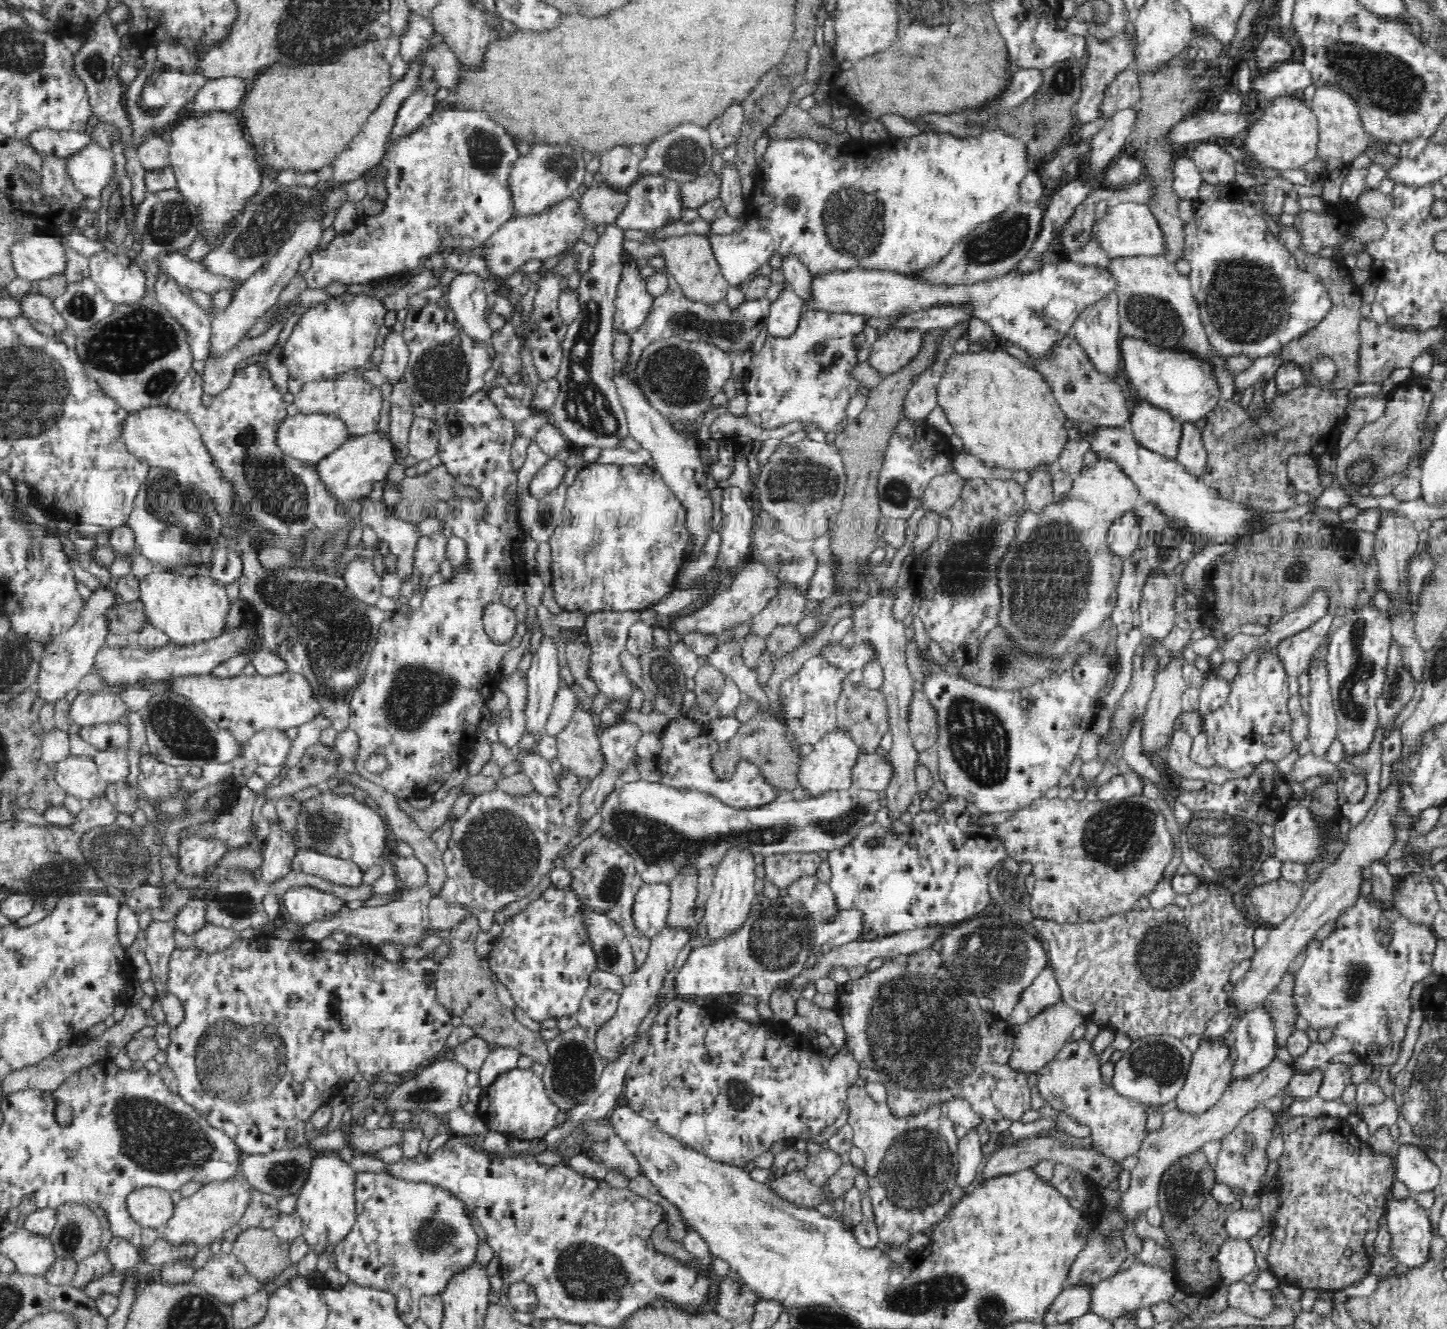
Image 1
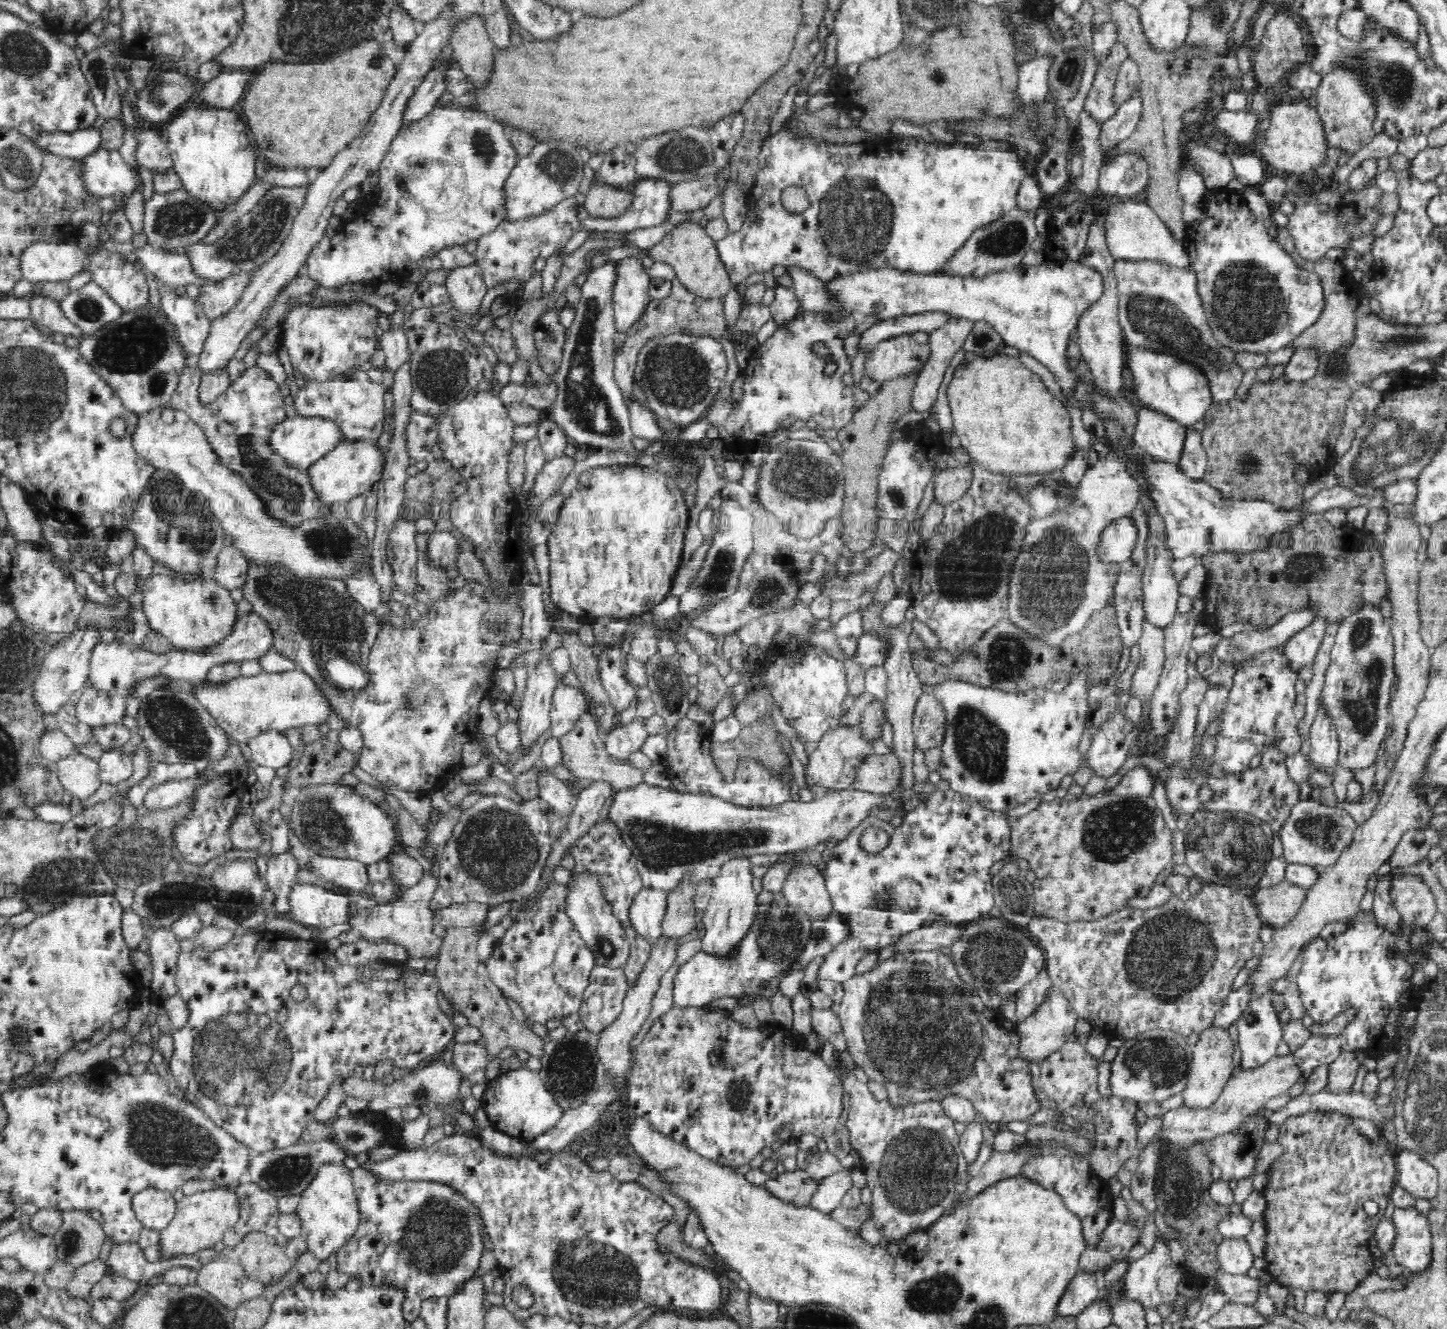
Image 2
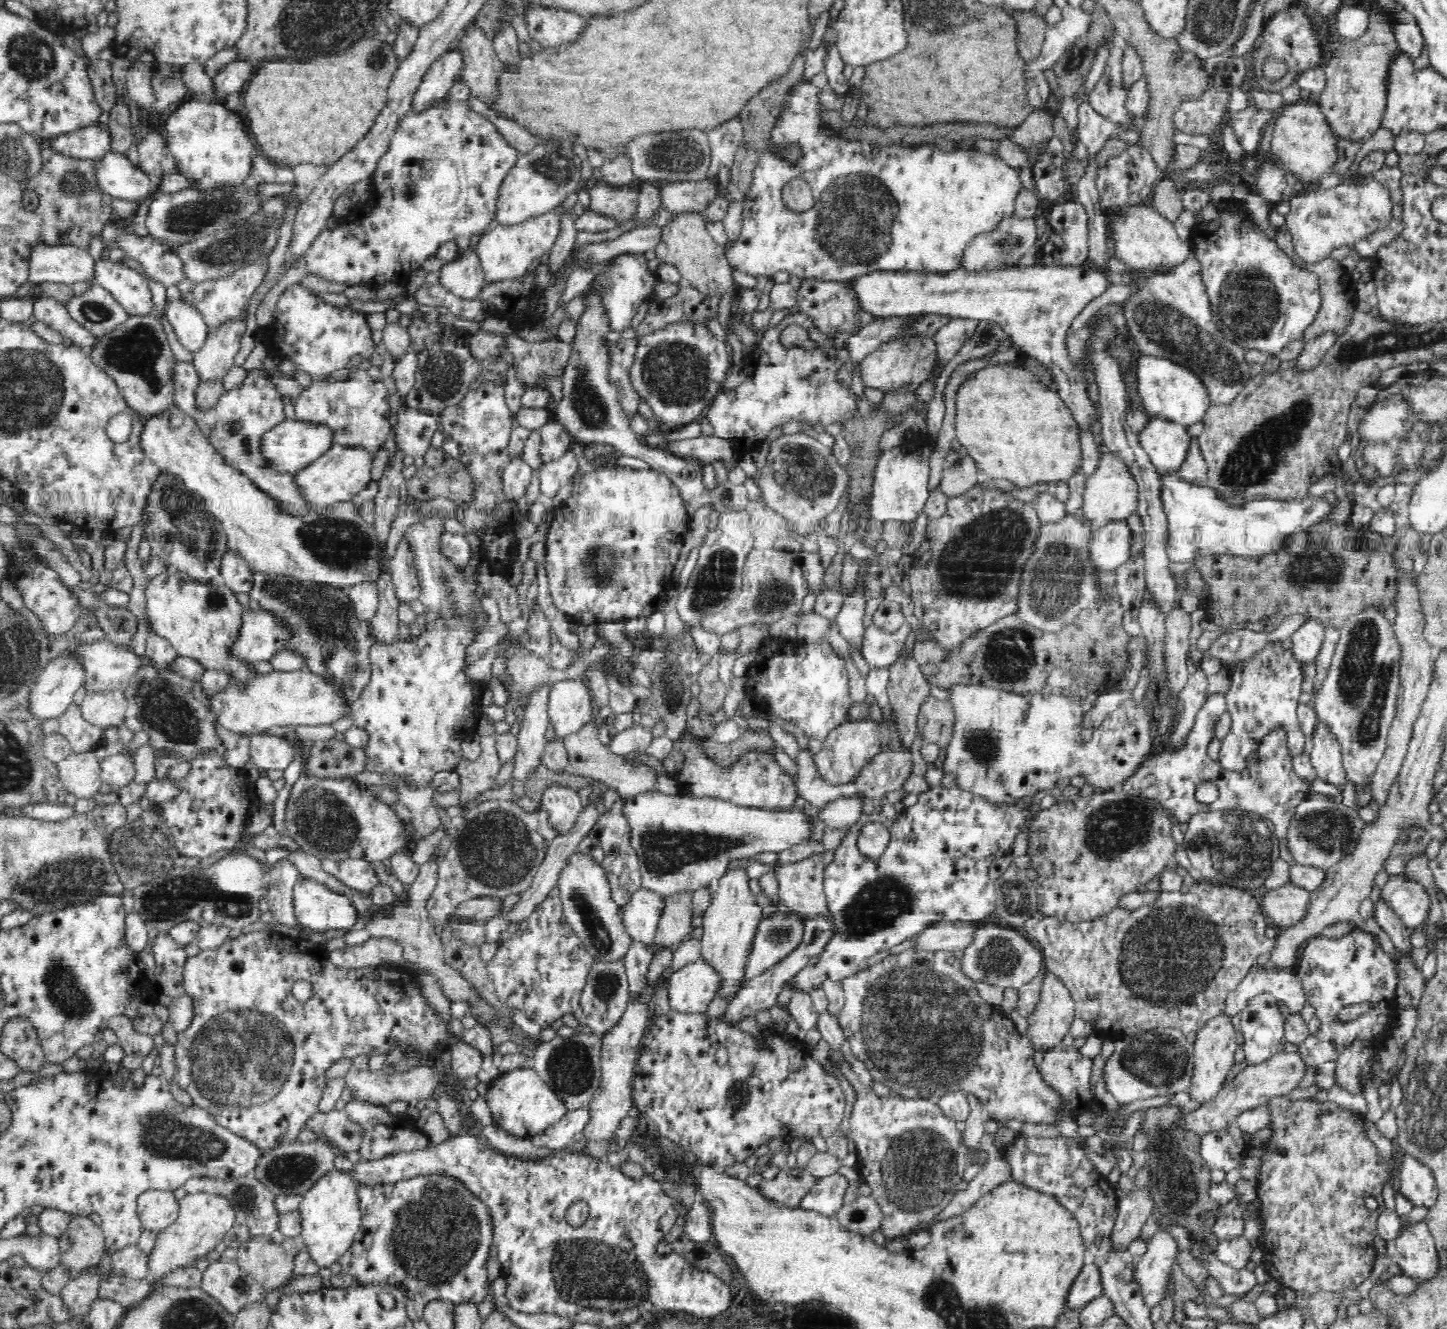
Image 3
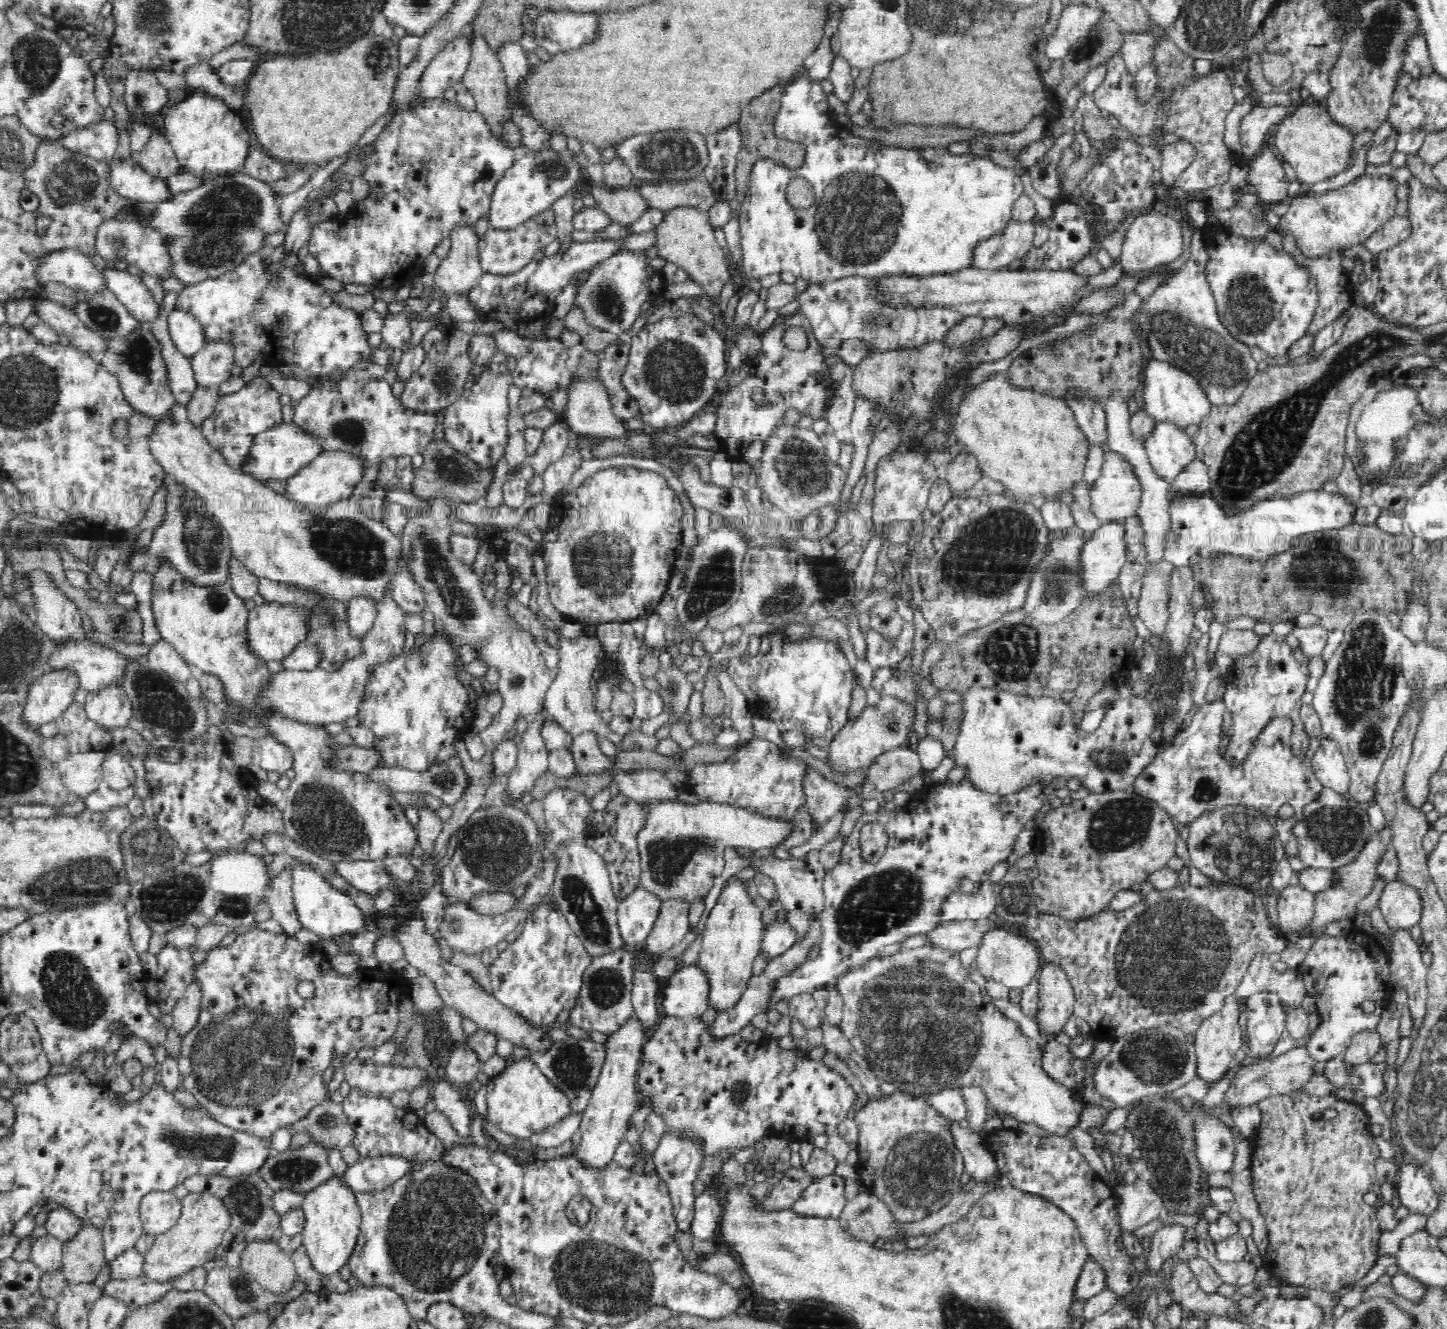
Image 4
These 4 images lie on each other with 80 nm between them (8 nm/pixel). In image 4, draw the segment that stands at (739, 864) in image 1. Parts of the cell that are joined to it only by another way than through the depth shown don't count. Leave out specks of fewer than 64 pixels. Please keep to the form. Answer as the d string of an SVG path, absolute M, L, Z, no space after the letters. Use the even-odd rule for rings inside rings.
M735 881L724 886L717 904L710 910L708 920L702 930L700 953L695 965L708 979L708 1006L718 1014L731 1011L740 1002L740 996L748 991L749 981L753 978L752 966L754 959L760 952L760 942L763 936L762 910L755 906L748 895L743 882Z

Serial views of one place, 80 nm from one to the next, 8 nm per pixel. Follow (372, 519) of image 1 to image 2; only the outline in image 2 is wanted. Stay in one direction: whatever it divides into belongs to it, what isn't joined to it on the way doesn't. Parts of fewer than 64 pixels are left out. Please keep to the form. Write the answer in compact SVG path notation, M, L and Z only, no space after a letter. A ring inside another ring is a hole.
M398 520L389 541L392 543L394 560L392 560L393 581L398 590L406 596L417 594L417 550L414 535L414 521Z

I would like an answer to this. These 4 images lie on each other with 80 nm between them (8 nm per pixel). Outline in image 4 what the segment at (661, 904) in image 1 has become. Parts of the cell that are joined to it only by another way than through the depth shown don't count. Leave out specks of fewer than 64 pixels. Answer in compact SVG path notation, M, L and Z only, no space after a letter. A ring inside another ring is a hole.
M642 887L628 894L617 906L617 925L628 947L640 948L655 925L660 900Z

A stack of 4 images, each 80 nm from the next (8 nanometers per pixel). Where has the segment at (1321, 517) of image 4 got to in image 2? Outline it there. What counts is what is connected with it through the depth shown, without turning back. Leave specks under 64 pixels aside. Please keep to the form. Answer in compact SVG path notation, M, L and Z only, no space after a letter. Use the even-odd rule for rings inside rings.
M1144 453L1144 467L1148 473L1148 486L1151 490L1151 498L1155 501L1160 515L1164 517L1166 525L1165 543L1173 560L1178 558L1190 558L1194 556L1200 560L1204 555L1211 553L1235 553L1254 554L1270 548L1272 540L1282 534L1298 528L1304 523L1304 518L1309 516L1304 512L1304 506L1297 505L1294 508L1283 508L1275 503L1264 500L1244 500L1233 502L1223 498L1217 488L1210 486L1203 480L1188 478L1177 464L1164 464L1154 462L1151 456Z

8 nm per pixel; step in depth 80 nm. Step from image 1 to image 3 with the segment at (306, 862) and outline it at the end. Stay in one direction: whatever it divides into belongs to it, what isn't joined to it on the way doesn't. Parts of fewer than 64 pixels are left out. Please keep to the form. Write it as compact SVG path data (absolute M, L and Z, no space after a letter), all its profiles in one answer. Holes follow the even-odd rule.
M347 859L340 861L322 861L323 869L328 875L344 883L350 889L359 890L363 894L380 887L380 876L376 872L376 864L361 859Z

